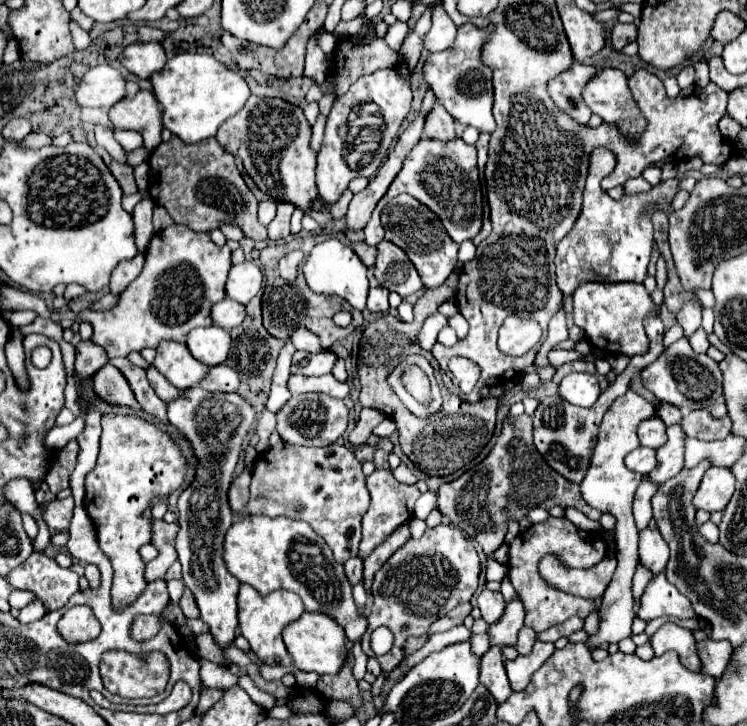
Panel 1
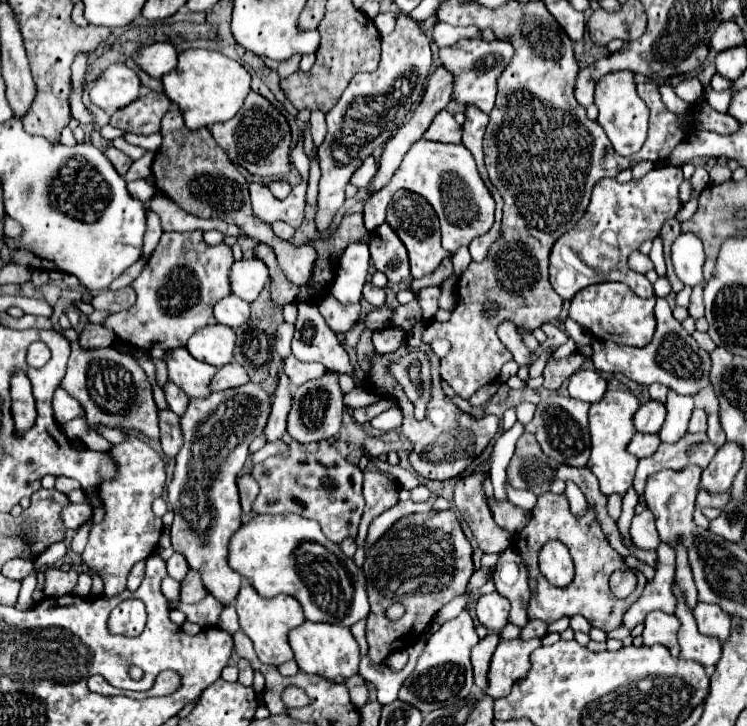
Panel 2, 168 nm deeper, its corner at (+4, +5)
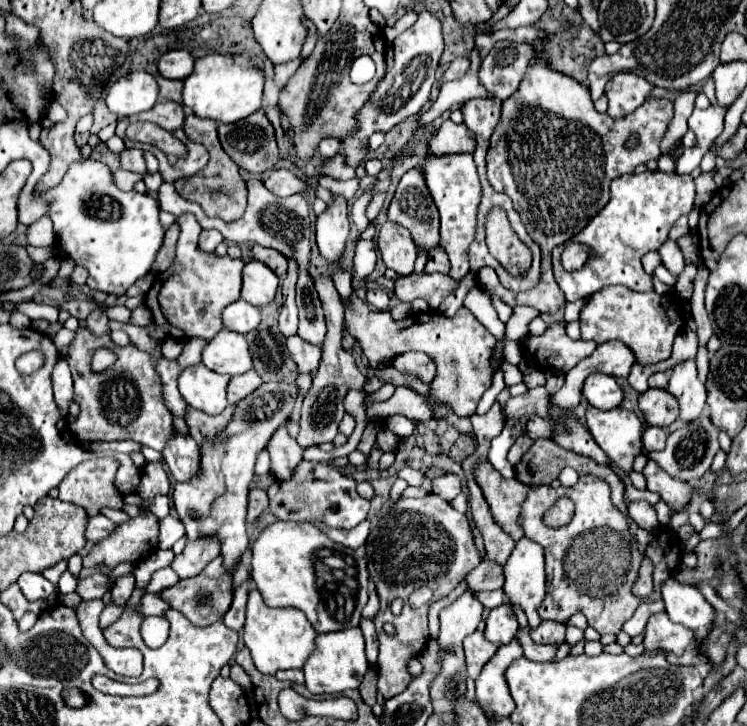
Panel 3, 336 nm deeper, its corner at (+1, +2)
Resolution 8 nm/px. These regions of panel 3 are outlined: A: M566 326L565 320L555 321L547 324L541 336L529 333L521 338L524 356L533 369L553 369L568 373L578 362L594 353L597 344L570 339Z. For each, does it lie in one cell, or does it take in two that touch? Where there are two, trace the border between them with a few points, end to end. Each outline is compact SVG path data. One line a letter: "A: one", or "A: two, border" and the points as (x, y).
A: one

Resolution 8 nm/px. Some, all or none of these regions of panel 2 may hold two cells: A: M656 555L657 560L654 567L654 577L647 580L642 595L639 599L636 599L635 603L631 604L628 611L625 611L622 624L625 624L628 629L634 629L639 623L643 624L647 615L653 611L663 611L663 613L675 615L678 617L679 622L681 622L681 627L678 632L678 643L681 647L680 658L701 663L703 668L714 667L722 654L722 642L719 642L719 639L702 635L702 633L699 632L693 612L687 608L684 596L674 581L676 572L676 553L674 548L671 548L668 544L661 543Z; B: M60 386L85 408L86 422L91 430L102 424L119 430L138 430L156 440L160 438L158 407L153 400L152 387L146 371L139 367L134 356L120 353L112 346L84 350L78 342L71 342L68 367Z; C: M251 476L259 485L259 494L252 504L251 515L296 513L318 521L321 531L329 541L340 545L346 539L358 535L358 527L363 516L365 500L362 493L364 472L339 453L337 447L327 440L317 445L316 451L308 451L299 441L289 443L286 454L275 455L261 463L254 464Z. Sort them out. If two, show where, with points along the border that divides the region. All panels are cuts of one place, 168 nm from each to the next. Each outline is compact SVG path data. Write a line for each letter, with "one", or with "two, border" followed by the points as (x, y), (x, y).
A: two, border (674, 582), (672, 590), (677, 600), (674, 614)
B: one
C: one

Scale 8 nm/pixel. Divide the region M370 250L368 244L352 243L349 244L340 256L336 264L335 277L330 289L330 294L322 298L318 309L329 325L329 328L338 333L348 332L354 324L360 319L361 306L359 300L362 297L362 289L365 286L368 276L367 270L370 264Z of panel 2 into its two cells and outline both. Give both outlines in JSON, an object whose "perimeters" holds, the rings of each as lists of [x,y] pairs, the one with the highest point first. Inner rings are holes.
{"perimeters":[[[[349,244],[338,256],[330,295],[344,305],[357,304],[362,297],[370,262],[368,244]]],[[[330,294],[322,298],[321,304],[318,304],[318,309],[335,334],[348,332],[360,319],[361,306],[359,302],[344,305]]]]}

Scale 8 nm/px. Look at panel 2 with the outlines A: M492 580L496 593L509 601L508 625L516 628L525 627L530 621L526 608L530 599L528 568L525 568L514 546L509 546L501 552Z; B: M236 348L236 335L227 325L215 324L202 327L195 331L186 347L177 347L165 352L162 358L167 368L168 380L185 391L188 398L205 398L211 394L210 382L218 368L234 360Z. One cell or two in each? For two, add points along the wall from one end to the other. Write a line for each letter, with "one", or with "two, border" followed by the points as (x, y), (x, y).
A: one
B: two, border (186, 347), (199, 360), (218, 367)

